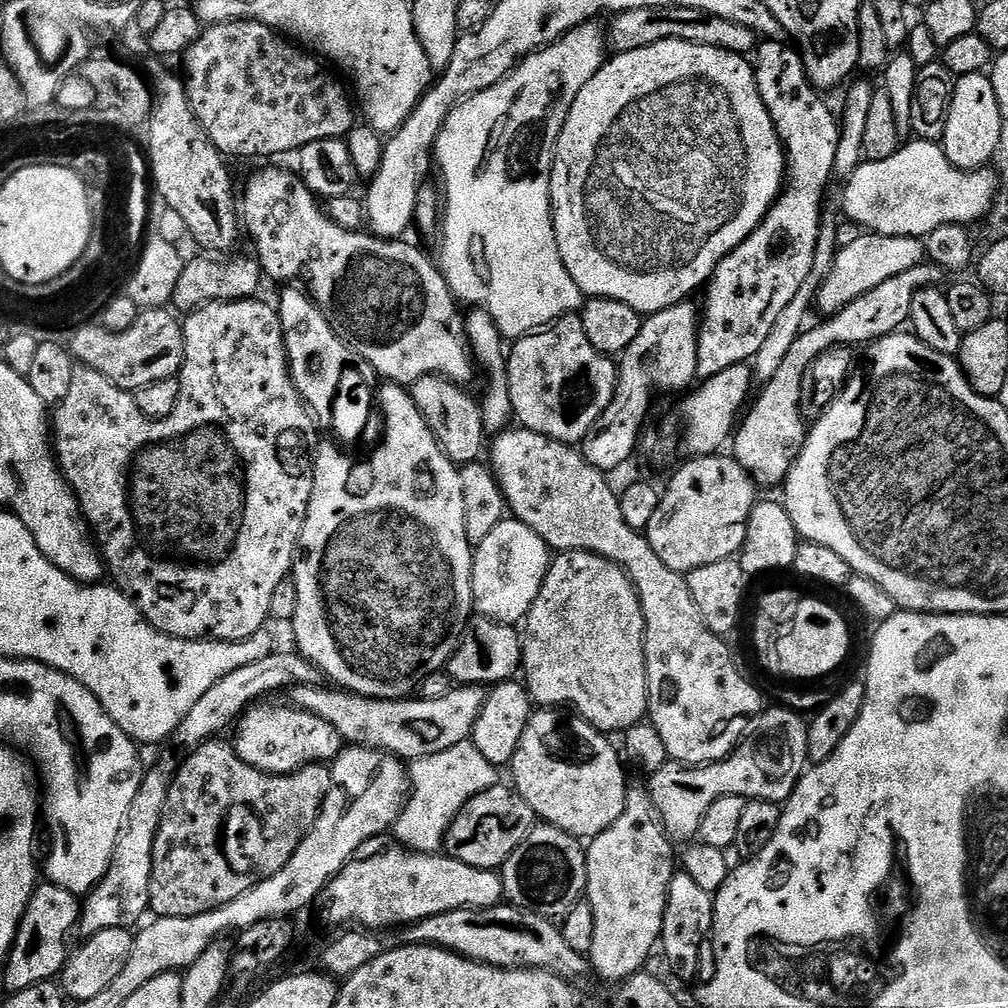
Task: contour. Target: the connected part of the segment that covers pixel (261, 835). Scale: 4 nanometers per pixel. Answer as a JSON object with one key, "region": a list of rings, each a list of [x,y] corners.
{"region":[[[224,738],[207,740],[204,744],[198,745],[197,748],[191,749],[185,756],[188,757],[185,758],[184,764],[182,760],[182,763],[177,767],[176,777],[172,780],[172,785],[166,794],[164,809],[160,815],[160,825],[154,838],[148,906],[153,913],[156,911],[157,917],[174,918],[175,916],[206,914],[226,902],[234,902],[234,898],[238,898],[238,894],[246,894],[246,890],[250,890],[258,882],[268,880],[274,874],[278,874],[278,870],[282,870],[286,866],[286,862],[290,862],[294,850],[298,850],[301,842],[308,837],[308,831],[312,829],[312,823],[320,816],[320,808],[324,805],[324,799],[332,785],[332,769],[327,763],[307,764],[305,768],[288,772],[284,776],[275,776],[250,766],[236,753],[235,747],[229,741],[228,744],[224,741]]]}

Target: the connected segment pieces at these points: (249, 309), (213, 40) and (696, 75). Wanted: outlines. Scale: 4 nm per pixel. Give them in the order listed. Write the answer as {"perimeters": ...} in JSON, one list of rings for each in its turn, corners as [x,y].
{"perimeters":[[[[260,299],[226,300],[215,304],[203,304],[201,308],[195,308],[193,312],[187,313],[183,317],[184,365],[180,368],[180,397],[178,398],[178,406],[174,406],[174,414],[170,414],[161,420],[146,418],[146,414],[142,414],[142,410],[138,410],[133,393],[124,391],[124,389],[119,388],[114,382],[110,382],[102,374],[98,374],[98,370],[89,368],[87,364],[82,363],[77,363],[76,365],[74,379],[70,382],[70,390],[67,392],[66,398],[62,398],[62,402],[55,405],[54,408],[54,455],[59,463],[61,472],[64,473],[64,479],[67,480],[68,485],[76,493],[76,501],[80,503],[80,509],[84,511],[84,519],[88,521],[88,527],[96,541],[96,546],[102,553],[107,575],[109,577],[113,576],[111,579],[114,581],[115,587],[126,593],[130,598],[130,602],[134,602],[134,606],[138,606],[138,610],[146,618],[146,622],[150,622],[150,626],[154,626],[158,631],[179,640],[245,640],[254,635],[255,632],[261,631],[267,625],[264,623],[269,623],[270,620],[270,602],[274,599],[274,589],[283,580],[289,579],[292,565],[296,563],[298,549],[300,548],[300,531],[304,525],[305,518],[308,517],[308,503],[310,502],[310,494],[314,486],[312,462],[318,443],[318,437],[316,437],[318,424],[312,413],[309,412],[308,405],[304,403],[304,400],[298,394],[298,390],[292,381],[292,376],[288,372],[288,355],[286,354],[286,342],[284,341],[284,331],[282,330],[279,311],[273,305],[271,308],[266,301]]],[[[227,20],[221,24],[209,24],[200,33],[188,51],[183,53],[184,60],[183,79],[186,81],[188,101],[194,110],[194,114],[200,119],[200,124],[206,130],[210,142],[225,157],[231,156],[284,156],[287,152],[299,153],[300,149],[306,147],[310,142],[322,142],[323,140],[338,140],[347,137],[357,123],[354,110],[354,100],[349,89],[343,88],[322,65],[311,51],[305,50],[299,43],[293,42],[287,35],[281,34],[260,20]]],[[[659,40],[654,46],[646,46],[642,50],[615,53],[611,58],[605,59],[603,66],[594,74],[594,78],[590,78],[586,82],[586,86],[582,86],[578,98],[574,98],[574,102],[568,108],[568,117],[562,126],[560,137],[556,143],[556,155],[552,158],[551,198],[552,221],[554,222],[554,231],[556,232],[556,241],[558,242],[558,254],[562,254],[562,262],[566,266],[570,278],[574,278],[574,282],[578,285],[580,291],[584,293],[585,297],[601,296],[602,298],[610,298],[618,302],[626,302],[626,306],[630,306],[635,312],[639,312],[645,317],[652,316],[655,312],[666,310],[667,307],[672,307],[675,304],[685,303],[691,297],[688,296],[691,292],[697,291],[696,293],[699,293],[707,285],[713,270],[718,266],[718,262],[722,262],[722,258],[726,254],[733,252],[760,225],[764,215],[775,204],[776,197],[781,195],[782,189],[786,184],[786,157],[783,148],[780,146],[780,139],[776,133],[774,122],[770,118],[766,106],[762,106],[762,98],[758,94],[756,73],[753,65],[749,61],[747,64],[744,60],[747,59],[743,55],[727,52],[714,46],[695,44],[694,42],[686,42],[685,40]]]]}

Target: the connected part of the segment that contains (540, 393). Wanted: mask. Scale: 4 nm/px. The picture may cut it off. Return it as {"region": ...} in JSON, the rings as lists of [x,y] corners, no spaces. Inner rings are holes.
{"region":[[[576,314],[562,316],[555,324],[521,336],[513,344],[506,356],[508,393],[519,427],[559,443],[579,445],[611,402],[617,365],[590,346]]]}

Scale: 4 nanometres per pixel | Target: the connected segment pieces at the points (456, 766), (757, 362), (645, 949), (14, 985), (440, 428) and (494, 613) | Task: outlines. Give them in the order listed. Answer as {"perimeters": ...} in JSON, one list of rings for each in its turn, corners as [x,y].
{"perimeters":[[[[469,739],[441,754],[423,756],[408,769],[410,791],[394,825],[394,833],[399,843],[416,852],[437,853],[443,847],[444,833],[462,806],[500,780],[497,765],[488,762]]],[[[825,211],[820,222],[818,246],[814,250],[814,266],[806,278],[806,282],[802,282],[802,287],[798,290],[798,294],[794,294],[794,299],[790,302],[790,306],[786,306],[786,310],[782,310],[781,316],[774,322],[770,334],[766,337],[766,342],[762,342],[762,347],[758,349],[758,354],[751,361],[752,378],[757,385],[768,384],[770,378],[774,378],[774,374],[778,374],[778,366],[782,366],[782,361],[786,359],[786,354],[790,354],[790,346],[794,346],[794,342],[799,338],[800,333],[805,331],[806,323],[804,324],[804,319],[808,316],[808,310],[810,308],[811,310],[813,309],[814,303],[817,301],[817,292],[823,285],[824,279],[831,272],[838,245],[841,243],[841,240],[839,240],[840,228],[836,225],[836,216],[832,212]]],[[[629,787],[624,812],[602,834],[591,837],[586,848],[586,902],[590,910],[594,910],[594,942],[586,955],[593,973],[604,980],[612,980],[611,982],[628,980],[647,965],[644,963],[652,948],[654,952],[660,938],[670,882],[678,871],[677,857],[672,857],[673,841],[669,840],[668,833],[653,812],[652,797],[649,796],[647,787]]],[[[44,882],[33,891],[8,952],[8,960],[2,966],[5,993],[21,992],[35,984],[51,981],[63,973],[64,963],[70,955],[68,935],[77,931],[81,911],[82,904],[77,893],[67,892],[56,884]]],[[[423,376],[410,386],[412,400],[426,418],[430,430],[435,434],[440,448],[452,459],[453,464],[463,466],[475,464],[486,448],[486,433],[477,397],[468,393],[467,387],[447,380],[444,376]]],[[[505,518],[502,522],[498,522],[498,526],[494,526],[494,530],[490,530],[490,534],[486,534],[486,538],[482,538],[482,542],[475,545],[472,554],[472,607],[479,615],[496,620],[499,624],[519,625],[528,619],[528,612],[534,606],[534,598],[538,598],[538,590],[542,586],[542,582],[548,573],[548,565],[550,563],[550,549],[545,540],[538,538],[538,534],[534,534],[534,530],[530,526],[526,526],[521,520],[515,518]]]]}

